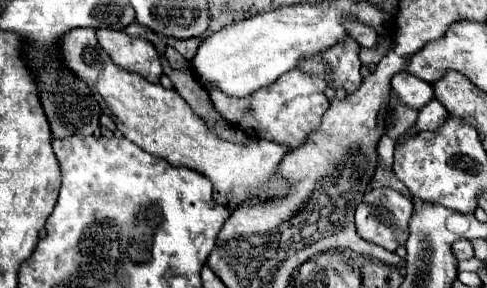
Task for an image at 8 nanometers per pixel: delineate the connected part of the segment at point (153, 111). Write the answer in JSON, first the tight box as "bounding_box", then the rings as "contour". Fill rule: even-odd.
{"bounding_box":[59,29,289,209],"contour":[[[71,29],[71,33],[65,33],[63,41],[59,41],[59,57],[63,57],[63,63],[67,65],[67,69],[73,69],[75,75],[87,81],[87,85],[93,89],[91,93],[95,93],[95,99],[99,101],[101,111],[115,121],[115,125],[127,139],[137,143],[147,153],[163,157],[175,167],[189,167],[207,175],[215,187],[215,201],[229,203],[229,207],[235,209],[247,199],[281,197],[287,191],[289,183],[275,177],[275,169],[281,163],[283,155],[287,153],[285,145],[279,145],[267,139],[255,139],[249,145],[233,145],[233,143],[221,141],[207,129],[203,119],[197,113],[193,113],[193,109],[181,99],[181,95],[175,89],[165,89],[161,83],[149,83],[147,79],[137,77],[137,73],[125,71],[123,67],[115,65],[111,57],[105,53],[105,49],[97,43],[95,29]]]}

